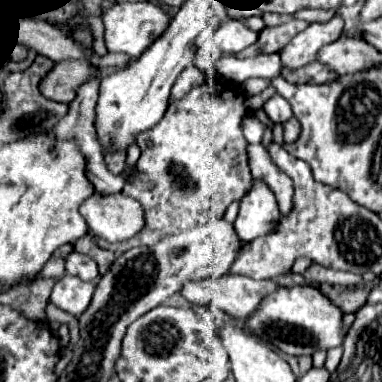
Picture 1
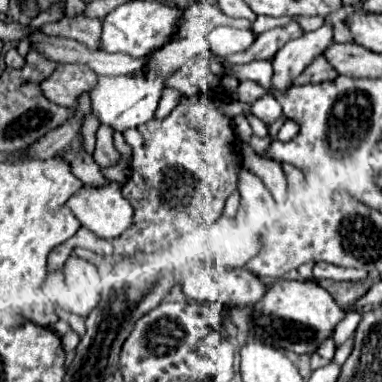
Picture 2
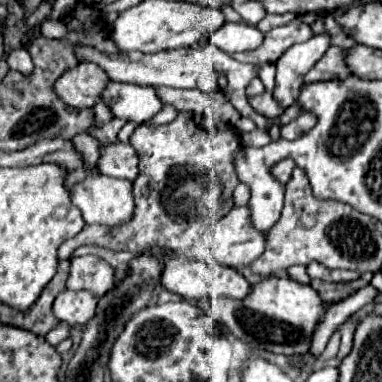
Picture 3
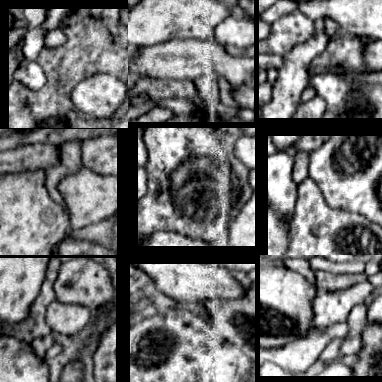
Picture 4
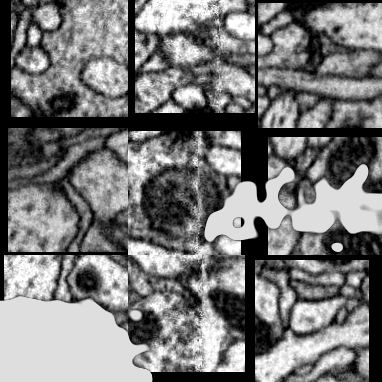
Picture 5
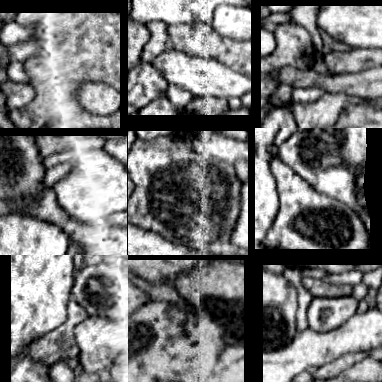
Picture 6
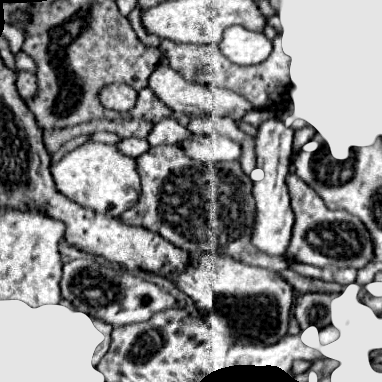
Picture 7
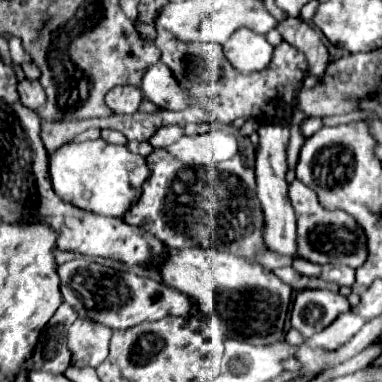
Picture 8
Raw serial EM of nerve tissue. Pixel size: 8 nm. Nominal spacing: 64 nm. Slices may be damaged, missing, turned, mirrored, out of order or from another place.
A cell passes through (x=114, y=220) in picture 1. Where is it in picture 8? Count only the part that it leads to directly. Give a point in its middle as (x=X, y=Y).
(x=107, y=179)

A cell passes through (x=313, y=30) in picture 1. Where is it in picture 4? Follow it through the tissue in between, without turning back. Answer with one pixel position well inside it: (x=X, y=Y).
(x=293, y=78)

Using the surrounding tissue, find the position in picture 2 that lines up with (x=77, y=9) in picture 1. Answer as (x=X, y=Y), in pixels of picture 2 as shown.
(x=71, y=11)

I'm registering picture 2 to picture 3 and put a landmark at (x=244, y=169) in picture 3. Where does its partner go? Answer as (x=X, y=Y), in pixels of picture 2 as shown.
(x=238, y=171)

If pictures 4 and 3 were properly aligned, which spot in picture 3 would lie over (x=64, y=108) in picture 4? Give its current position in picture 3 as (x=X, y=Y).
(x=56, y=99)

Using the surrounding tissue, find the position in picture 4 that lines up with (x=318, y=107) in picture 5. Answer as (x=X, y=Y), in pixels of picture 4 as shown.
(x=320, y=94)

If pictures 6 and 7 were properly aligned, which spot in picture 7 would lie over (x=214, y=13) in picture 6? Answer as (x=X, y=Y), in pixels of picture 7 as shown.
(x=219, y=33)

